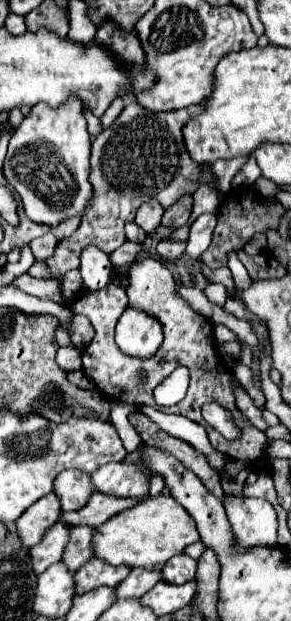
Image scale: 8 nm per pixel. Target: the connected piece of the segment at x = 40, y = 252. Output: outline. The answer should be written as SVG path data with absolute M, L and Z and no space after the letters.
M49 233L33 239L29 245L36 260L46 260L53 256L57 239L52 233Z

